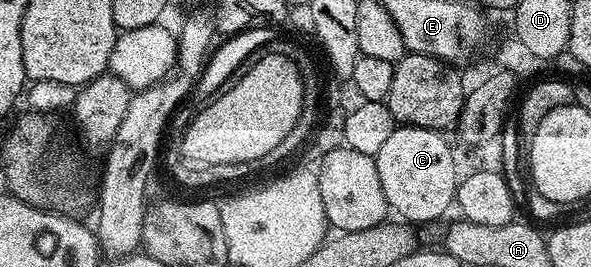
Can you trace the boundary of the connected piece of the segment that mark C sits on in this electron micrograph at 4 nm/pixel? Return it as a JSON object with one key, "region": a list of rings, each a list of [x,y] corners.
{"region":[[[398,126],[374,157],[387,209],[411,225],[430,224],[455,207],[460,171],[454,165],[454,152],[444,137],[442,132],[427,128]]]}

